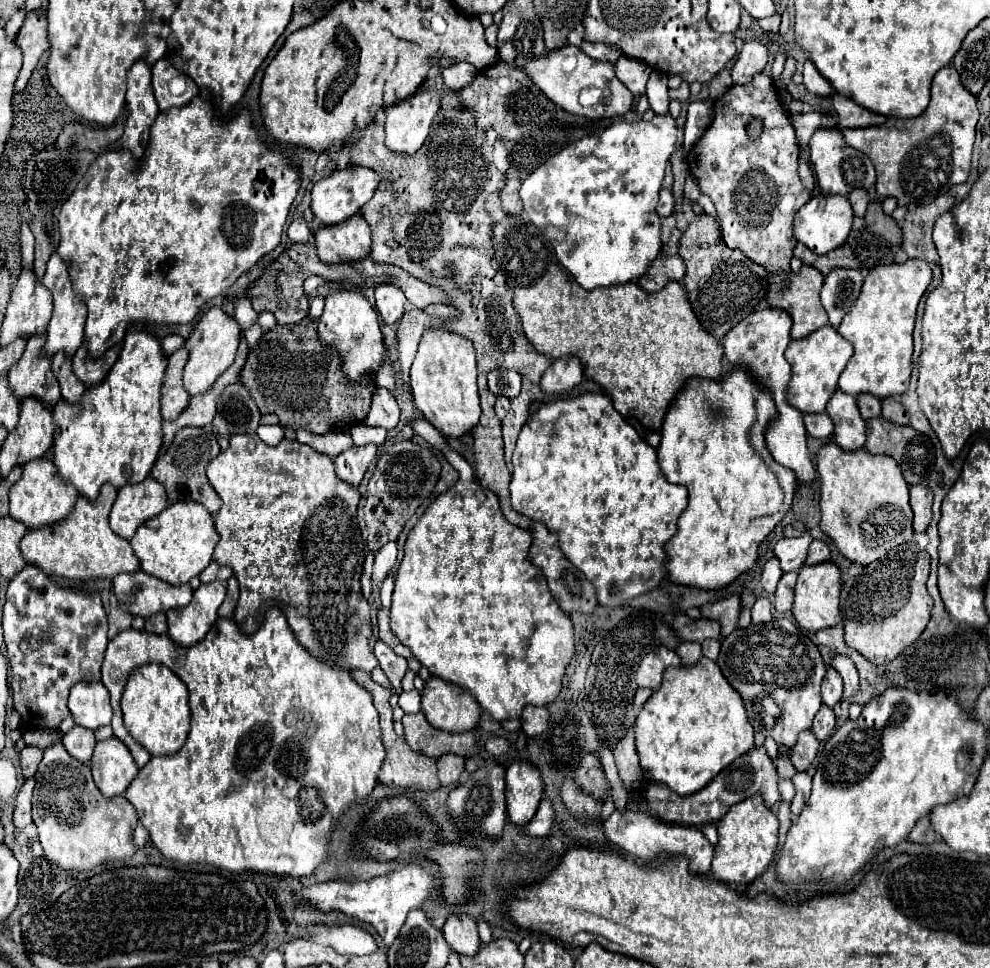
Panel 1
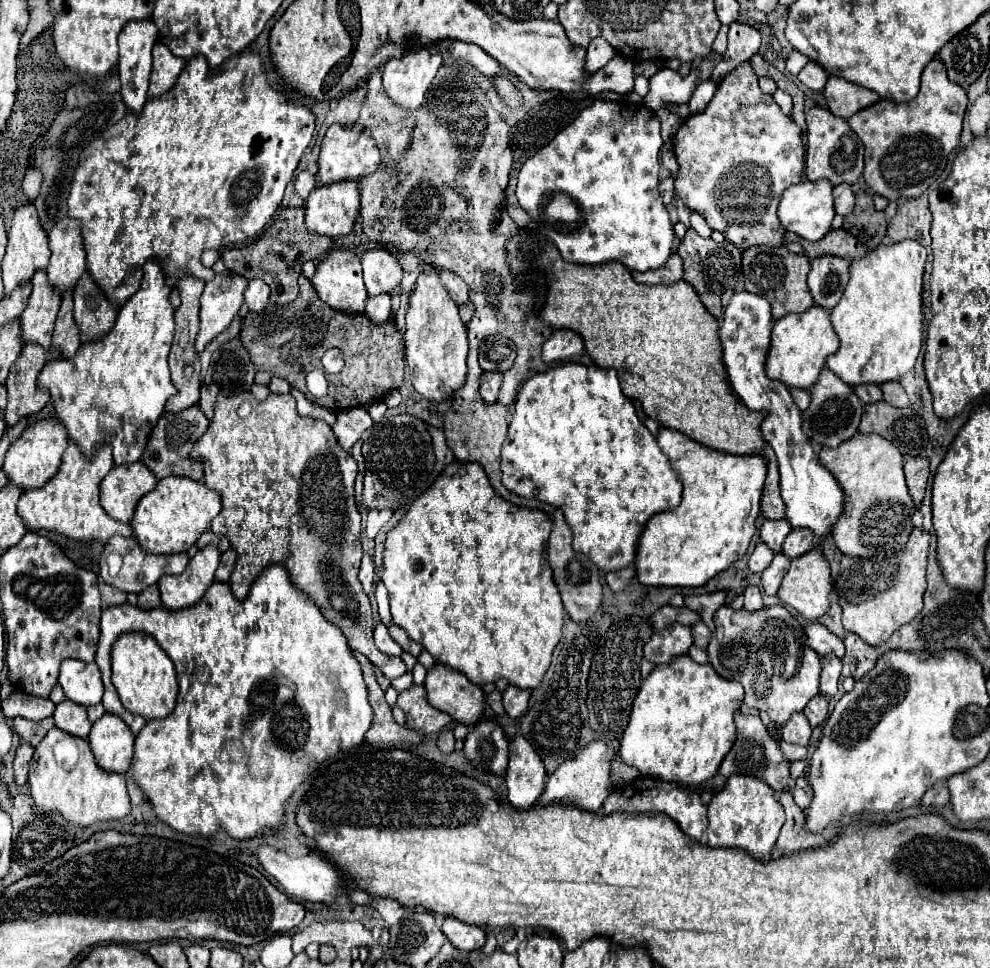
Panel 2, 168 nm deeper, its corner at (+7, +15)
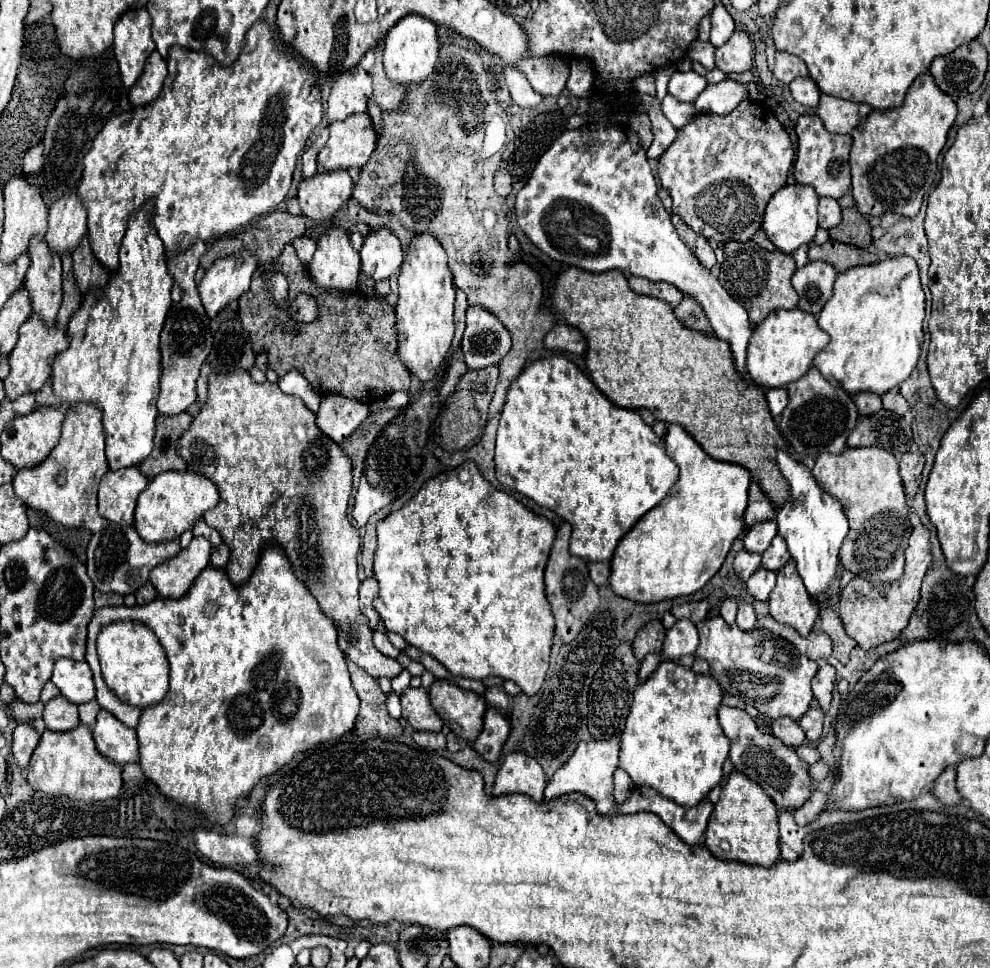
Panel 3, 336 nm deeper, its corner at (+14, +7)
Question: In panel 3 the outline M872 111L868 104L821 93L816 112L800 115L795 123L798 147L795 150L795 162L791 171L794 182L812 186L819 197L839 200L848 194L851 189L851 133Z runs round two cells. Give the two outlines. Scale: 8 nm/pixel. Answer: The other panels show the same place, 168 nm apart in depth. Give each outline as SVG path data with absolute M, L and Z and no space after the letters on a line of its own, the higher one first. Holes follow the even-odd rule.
M821 93L817 116L822 120L828 132L851 135L852 130L872 113L868 104L843 100L837 96Z
M817 113L800 115L795 123L797 148L791 173L794 182L810 185L819 197L839 200L851 189L849 154L853 139L851 135L828 132Z

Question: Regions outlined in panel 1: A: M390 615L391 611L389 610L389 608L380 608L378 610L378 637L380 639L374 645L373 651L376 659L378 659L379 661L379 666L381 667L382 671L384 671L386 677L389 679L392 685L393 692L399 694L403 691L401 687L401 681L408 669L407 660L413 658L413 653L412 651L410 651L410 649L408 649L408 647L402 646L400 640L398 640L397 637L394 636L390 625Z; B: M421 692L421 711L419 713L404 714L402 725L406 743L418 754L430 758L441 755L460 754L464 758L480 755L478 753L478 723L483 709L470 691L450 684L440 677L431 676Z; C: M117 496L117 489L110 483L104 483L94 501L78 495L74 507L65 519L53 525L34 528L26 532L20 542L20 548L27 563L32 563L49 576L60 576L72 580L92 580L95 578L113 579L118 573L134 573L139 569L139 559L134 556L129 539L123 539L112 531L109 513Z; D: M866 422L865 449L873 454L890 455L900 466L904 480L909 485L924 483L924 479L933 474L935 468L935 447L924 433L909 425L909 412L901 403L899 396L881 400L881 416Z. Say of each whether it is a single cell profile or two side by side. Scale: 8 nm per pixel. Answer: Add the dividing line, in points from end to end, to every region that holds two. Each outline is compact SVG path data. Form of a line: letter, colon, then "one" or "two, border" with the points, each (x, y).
A: two, border (379, 641), (385, 642), (397, 654), (407, 659)
B: two, border (421, 709), (425, 718), (438, 728), (450, 732), (475, 731)
C: one
D: two, border (881, 416), (892, 422), (908, 425)

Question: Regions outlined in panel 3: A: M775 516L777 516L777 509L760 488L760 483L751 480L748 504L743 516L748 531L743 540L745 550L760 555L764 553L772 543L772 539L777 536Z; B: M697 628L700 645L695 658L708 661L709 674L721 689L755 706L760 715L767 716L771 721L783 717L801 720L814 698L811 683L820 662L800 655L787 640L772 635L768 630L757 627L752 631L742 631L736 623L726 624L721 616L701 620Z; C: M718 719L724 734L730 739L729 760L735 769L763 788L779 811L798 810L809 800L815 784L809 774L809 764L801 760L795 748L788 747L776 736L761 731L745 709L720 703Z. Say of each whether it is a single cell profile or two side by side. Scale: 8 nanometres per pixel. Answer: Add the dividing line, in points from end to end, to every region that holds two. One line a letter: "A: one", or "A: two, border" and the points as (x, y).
A: two, border (774, 519), (762, 520), (746, 528)
B: one
C: one

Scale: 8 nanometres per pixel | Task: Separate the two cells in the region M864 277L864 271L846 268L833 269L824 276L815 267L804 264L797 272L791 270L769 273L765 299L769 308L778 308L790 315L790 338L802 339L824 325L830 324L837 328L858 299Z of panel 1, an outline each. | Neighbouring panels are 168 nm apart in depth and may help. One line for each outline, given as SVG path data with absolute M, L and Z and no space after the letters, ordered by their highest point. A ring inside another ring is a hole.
M802 265L802 268L794 272L777 271L768 274L766 297L769 308L778 308L791 317L792 328L790 329L791 339L802 339L811 335L813 331L829 324L826 311L820 300L820 290L824 284L825 276L815 267Z
M846 268L833 269L825 275L820 300L832 327L840 325L842 318L858 299L864 277L864 271Z

